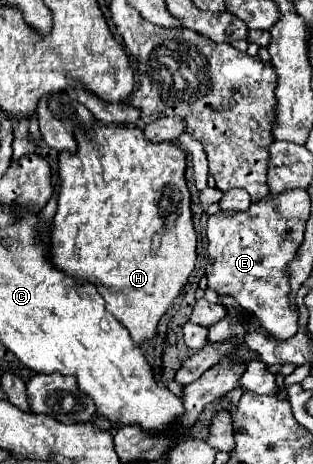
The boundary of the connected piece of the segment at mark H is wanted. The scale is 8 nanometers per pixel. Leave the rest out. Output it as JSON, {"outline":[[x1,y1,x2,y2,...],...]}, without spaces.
{"outline":[[99,123,95,131,87,133,75,133,75,139,79,143,77,153,67,153,63,151,59,155,59,199,57,199,57,213,53,217,53,229,51,229,51,245,49,245,49,263,57,265,59,271,71,271,71,277,83,279,87,283,93,283,97,291,103,295,107,303,107,311,117,317,117,321,127,327,129,335,133,337,135,345,141,345,155,337,157,333,157,323,159,319,167,313,167,309,173,305,173,301,181,295,183,285,187,283,189,275,195,269,197,261,197,233,193,227,193,217,191,217,191,195,185,183,185,151,179,145,171,143,151,143,145,139,143,129,135,125,105,125]]}

